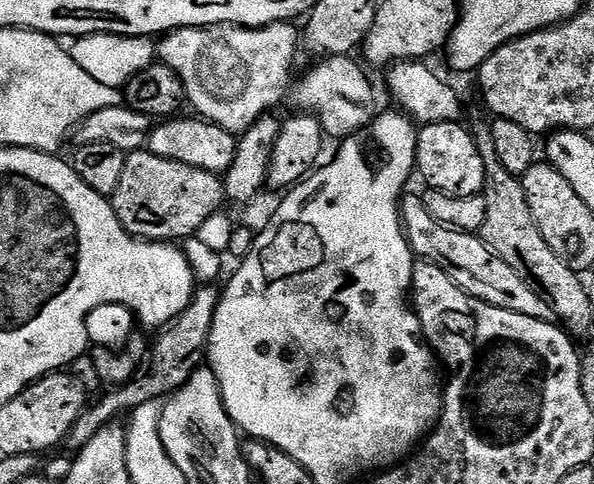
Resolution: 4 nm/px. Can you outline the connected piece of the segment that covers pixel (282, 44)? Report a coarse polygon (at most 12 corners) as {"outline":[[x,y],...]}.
{"outline":[[176,28],[158,56],[197,117],[233,134],[288,92],[302,36]]}

